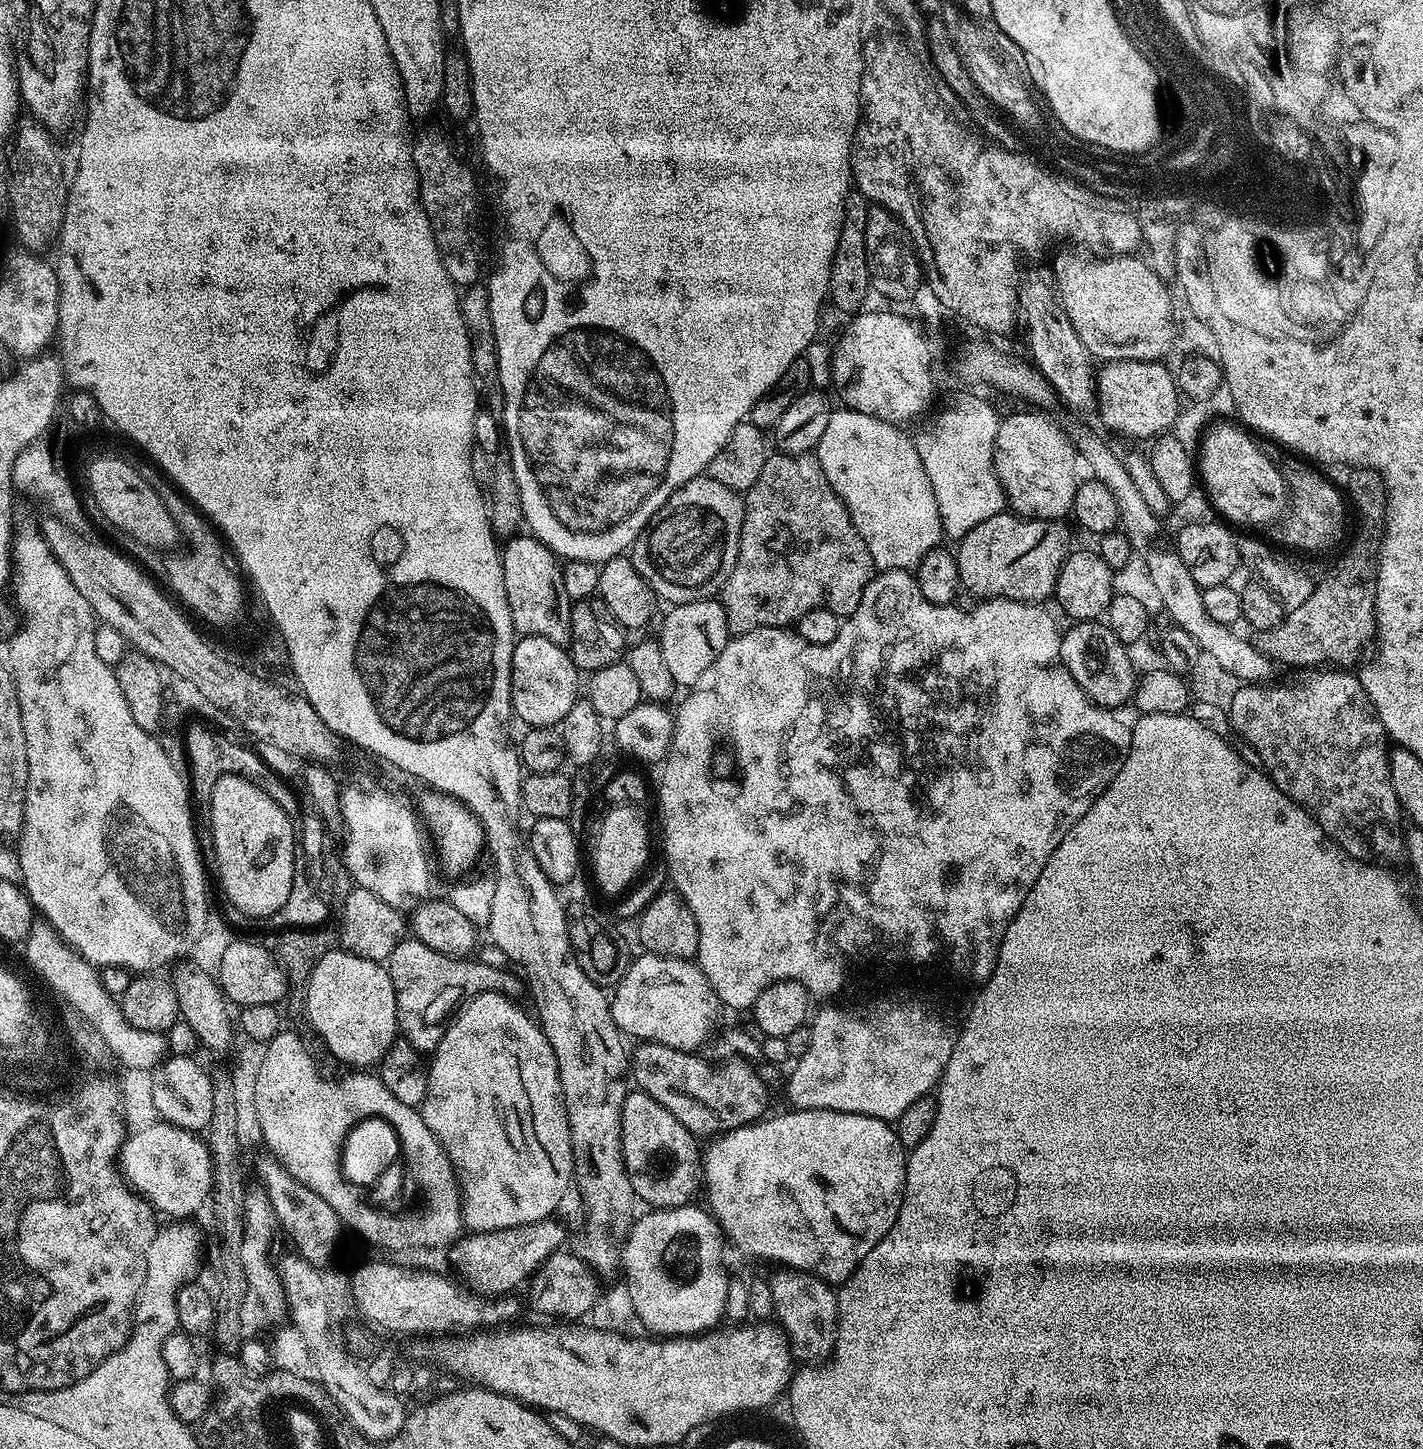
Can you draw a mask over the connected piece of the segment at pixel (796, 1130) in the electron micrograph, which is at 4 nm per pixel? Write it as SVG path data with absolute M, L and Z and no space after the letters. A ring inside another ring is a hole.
M805 1108L803 1110L788 1110L785 1116L776 1116L773 1120L769 1118L761 1118L756 1121L755 1124L747 1124L741 1128L735 1128L732 1132L725 1132L717 1135L715 1139L711 1141L712 1144L709 1148L705 1147L702 1152L702 1192L708 1195L707 1207L710 1209L713 1216L716 1217L716 1222L720 1226L721 1233L726 1237L727 1243L732 1244L740 1252L745 1252L748 1256L753 1256L756 1260L769 1260L772 1264L780 1264L776 1266L783 1266L788 1270L795 1270L798 1272L810 1272L814 1276L820 1277L828 1284L833 1286L839 1286L844 1283L845 1280L849 1280L856 1272L856 1268L862 1262L862 1258L866 1258L866 1254L870 1254L870 1250L874 1250L874 1246L878 1246L878 1242L882 1242L882 1238L890 1230L890 1226L894 1226L894 1222L898 1218L898 1210L902 1206L904 1201L904 1179L906 1178L906 1166L908 1165L906 1159L906 1149L902 1142L896 1136L895 1127L887 1120L879 1120L878 1118L870 1118L869 1116L863 1116L862 1114L850 1114L849 1112L835 1112L834 1110L822 1110L821 1108Z

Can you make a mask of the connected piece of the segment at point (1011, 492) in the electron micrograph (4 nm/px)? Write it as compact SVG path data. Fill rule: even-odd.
M1018 412L1007 415L1002 430L998 430L996 449L993 454L993 465L996 477L1004 487L1004 497L1009 509L1015 515L1029 520L1063 521L1072 510L1078 477L1076 477L1078 453L1076 445L1054 421L1048 416L1034 412Z

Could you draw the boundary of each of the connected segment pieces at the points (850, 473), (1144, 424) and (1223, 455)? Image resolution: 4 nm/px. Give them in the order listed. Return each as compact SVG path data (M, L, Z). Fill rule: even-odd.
M841 407L833 411L830 423L815 446L814 455L822 466L822 474L826 474L826 482L830 482L842 498L858 534L862 534L866 542L866 550L870 550L874 566L880 572L895 568L915 569L928 554L941 547L945 534L942 518L938 518L938 502L911 435L908 437L904 430L886 420Z
M1113 360L1098 372L1098 417L1112 432L1148 440L1167 433L1182 411L1182 397L1171 367L1155 360Z
M1216 422L1203 433L1198 449L1198 476L1202 488L1208 491L1212 504L1221 512L1221 517L1229 521L1236 516L1236 526L1252 526L1256 522L1268 521L1268 516L1276 516L1284 501L1282 477L1276 476L1273 463L1264 460L1259 443L1247 436L1243 427L1235 428L1232 422Z

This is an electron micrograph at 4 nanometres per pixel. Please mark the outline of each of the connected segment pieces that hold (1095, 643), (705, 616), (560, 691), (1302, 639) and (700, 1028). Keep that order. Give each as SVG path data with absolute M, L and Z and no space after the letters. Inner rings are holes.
M1081 620L1065 627L1060 638L1060 653L1066 670L1082 686L1082 690L1102 708L1124 708L1133 699L1138 673L1130 662L1125 644L1119 640L1107 623Z
M713 598L678 604L667 610L669 612L663 613L664 621L662 622L662 630L658 633L658 639L662 646L662 654L666 657L666 667L670 669L670 675L673 676L674 682L681 689L688 690L704 680L706 670L710 670L710 666L720 657L722 650L728 645L730 633L724 606L719 599Z
M520 636L512 655L512 710L517 721L528 728L550 728L559 725L566 718L570 706L582 692L582 673L576 667L567 647L550 642L541 636Z
M1356 466L1349 472L1352 473L1348 476L1346 496L1351 507L1356 507L1356 512L1360 515L1360 529L1357 530L1348 553L1337 562L1336 569L1324 581L1321 579L1317 583L1316 589L1310 594L1310 598L1306 598L1306 602L1302 602L1302 606L1291 609L1284 621L1274 629L1266 630L1255 637L1255 648L1277 665L1289 664L1292 668L1308 668L1307 670L1320 670L1325 666L1332 670L1352 670L1361 663L1360 655L1377 635L1376 569L1388 518L1388 488L1384 484L1384 477L1372 468Z
M641 953L629 963L610 998L611 1016L623 1035L670 1046L683 1052L697 1051L712 1028L712 1012L720 1003L709 980L693 961Z

